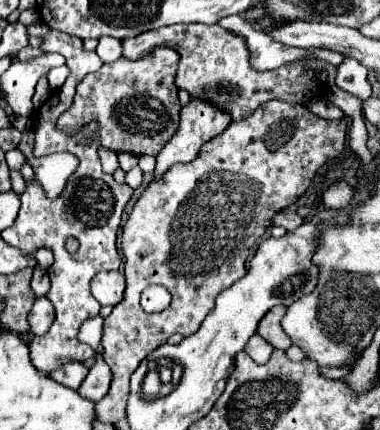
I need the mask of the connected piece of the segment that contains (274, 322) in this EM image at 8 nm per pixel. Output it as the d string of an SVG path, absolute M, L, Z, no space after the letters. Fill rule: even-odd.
M276 306L258 324L258 334L264 340L272 342L274 348L280 348L280 350L286 350L292 344L292 340L286 336L286 332L280 326L280 320L282 320L284 314L286 314L286 306Z

